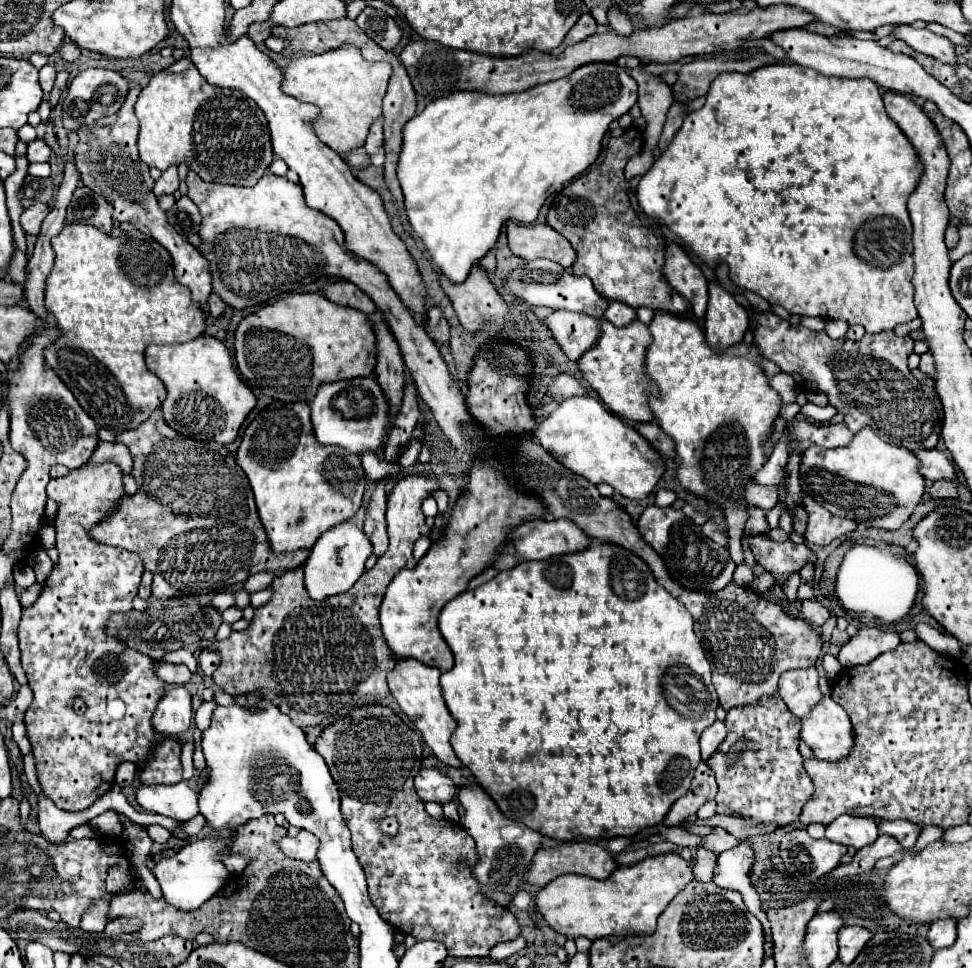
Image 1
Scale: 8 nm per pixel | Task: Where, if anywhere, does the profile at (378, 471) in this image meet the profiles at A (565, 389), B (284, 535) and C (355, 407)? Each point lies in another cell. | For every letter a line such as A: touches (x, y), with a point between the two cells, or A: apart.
A: apart
B: touches (363, 467)
C: touches (368, 450)

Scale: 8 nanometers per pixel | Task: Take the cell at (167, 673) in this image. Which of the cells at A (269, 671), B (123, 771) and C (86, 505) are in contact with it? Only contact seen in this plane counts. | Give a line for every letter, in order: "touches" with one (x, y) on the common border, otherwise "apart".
A: apart
B: apart
C: touches (158, 677)

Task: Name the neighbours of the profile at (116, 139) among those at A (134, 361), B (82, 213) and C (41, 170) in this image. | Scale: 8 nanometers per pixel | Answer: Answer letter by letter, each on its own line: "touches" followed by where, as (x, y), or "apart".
A: touches (173, 268)
B: touches (103, 197)
C: apart

